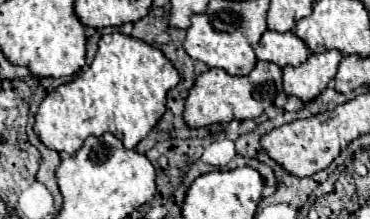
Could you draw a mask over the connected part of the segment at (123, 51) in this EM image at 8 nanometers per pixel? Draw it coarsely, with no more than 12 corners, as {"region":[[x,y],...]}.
{"region":[[118,30],[90,68],[42,100],[34,132],[78,152],[88,136],[136,148],[180,72]]}

